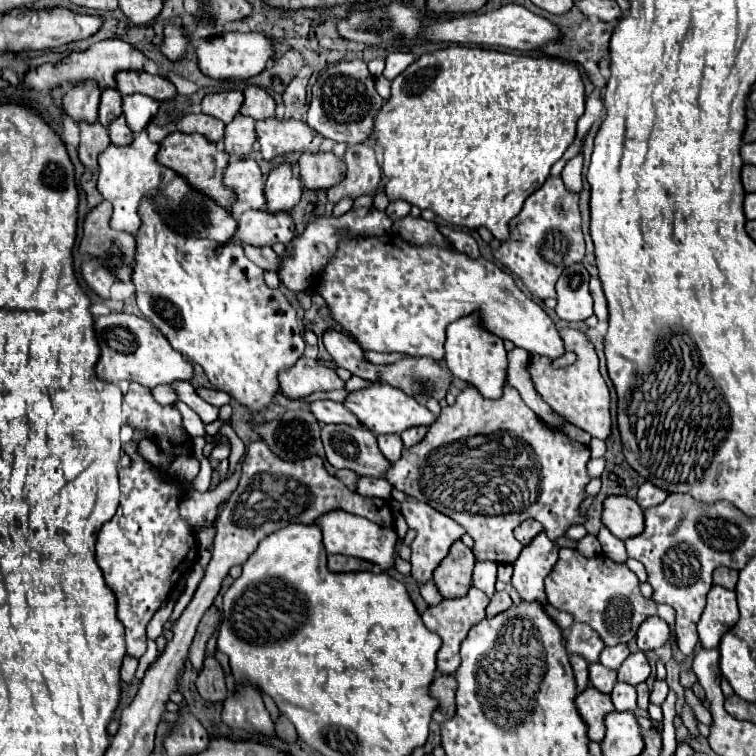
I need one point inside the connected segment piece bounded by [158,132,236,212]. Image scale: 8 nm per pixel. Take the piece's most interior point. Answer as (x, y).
(202, 163)

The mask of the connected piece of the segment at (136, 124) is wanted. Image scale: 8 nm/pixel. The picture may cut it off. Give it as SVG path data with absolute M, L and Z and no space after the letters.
M144 94L124 96L124 116L134 134L142 132L158 112L158 102Z

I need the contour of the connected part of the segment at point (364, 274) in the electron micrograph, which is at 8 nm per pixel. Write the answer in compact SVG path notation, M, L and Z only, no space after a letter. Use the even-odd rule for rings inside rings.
M400 234L382 236L344 236L338 242L336 254L330 258L326 268L316 280L316 292L324 298L332 318L348 332L362 350L374 352L398 352L404 356L430 356L444 360L444 340L450 322L468 314L478 314L480 326L500 336L502 340L514 342L514 346L528 350L530 354L542 354L548 358L560 358L564 354L562 338L548 318L548 314L522 292L514 278L500 270L486 258L470 258L454 248L438 248L432 244L408 244Z

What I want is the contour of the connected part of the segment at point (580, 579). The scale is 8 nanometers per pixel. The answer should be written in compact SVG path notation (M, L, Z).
M560 548L560 560L552 574L546 578L546 596L556 610L566 610L576 622L590 624L606 646L626 644L636 636L640 622L648 616L660 616L672 628L672 652L678 662L684 660L674 638L674 610L670 606L658 604L652 598L644 598L640 592L640 580L626 564L616 564L606 556L584 558L578 550Z

